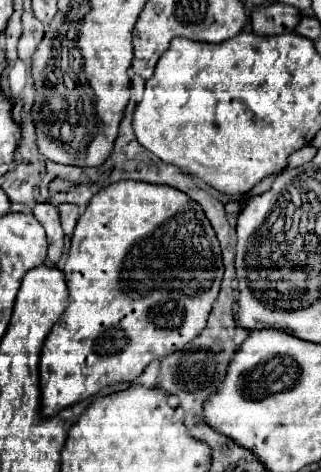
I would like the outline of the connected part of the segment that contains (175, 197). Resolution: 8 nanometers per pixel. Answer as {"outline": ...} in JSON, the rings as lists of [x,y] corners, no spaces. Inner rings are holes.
{"outline":[[[117,181],[117,183],[111,183],[109,187],[101,189],[87,203],[85,213],[79,217],[77,227],[73,231],[71,249],[69,249],[67,263],[63,267],[63,275],[65,275],[65,281],[69,287],[69,305],[67,305],[65,313],[61,315],[59,323],[53,327],[53,331],[45,339],[45,345],[41,349],[41,361],[39,361],[39,389],[41,389],[41,397],[43,397],[43,417],[53,417],[61,409],[71,407],[113,383],[133,383],[151,361],[161,359],[169,353],[175,353],[175,351],[183,349],[187,343],[191,343],[205,329],[211,305],[219,295],[221,277],[223,277],[221,247],[219,247],[219,241],[215,237],[211,223],[207,221],[207,217],[201,211],[201,207],[197,203],[193,203],[179,189],[143,183],[143,181]]]}

